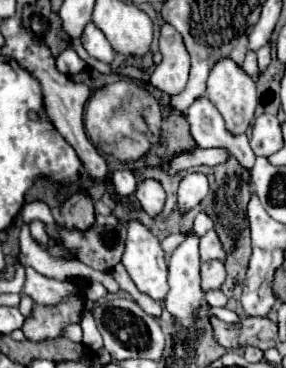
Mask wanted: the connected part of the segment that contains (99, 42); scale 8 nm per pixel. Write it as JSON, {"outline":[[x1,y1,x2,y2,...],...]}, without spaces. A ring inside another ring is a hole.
{"outline":[[88,23,82,33,82,45,94,59,98,59,102,63,110,65,116,57,114,49,108,43,108,39,104,37,104,33,100,33,100,29,96,29,96,25,92,25,92,23]]}

